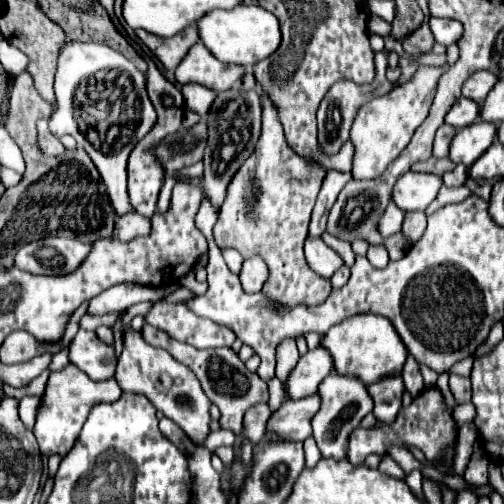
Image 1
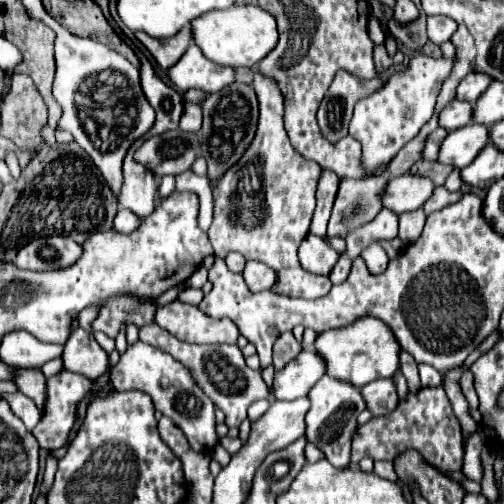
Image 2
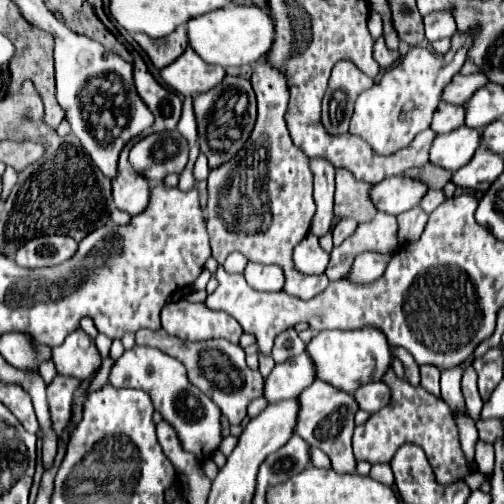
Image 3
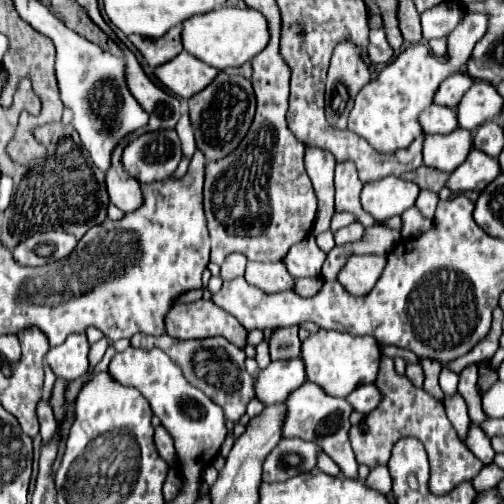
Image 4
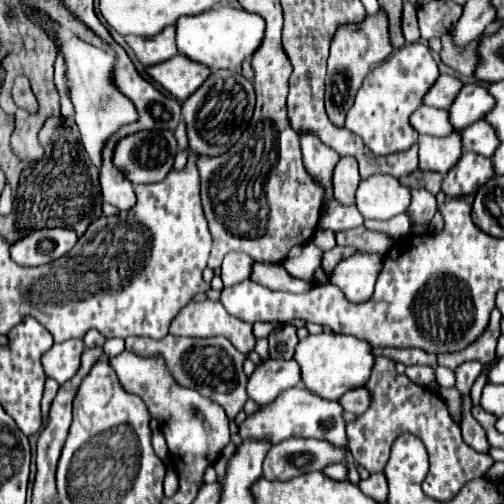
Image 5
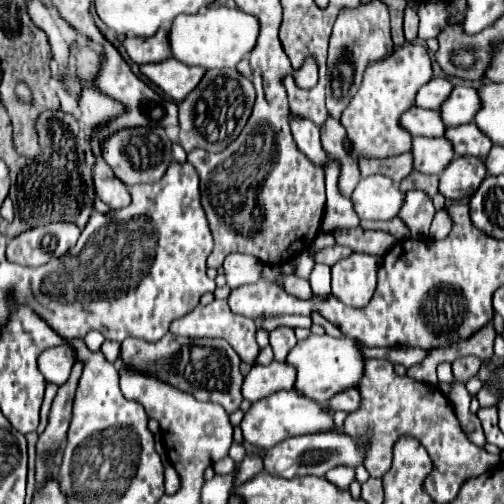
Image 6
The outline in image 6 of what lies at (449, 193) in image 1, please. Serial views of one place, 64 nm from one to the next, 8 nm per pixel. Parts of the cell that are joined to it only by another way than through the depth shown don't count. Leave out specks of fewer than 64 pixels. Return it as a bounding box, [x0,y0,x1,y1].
[398,190,434,238]

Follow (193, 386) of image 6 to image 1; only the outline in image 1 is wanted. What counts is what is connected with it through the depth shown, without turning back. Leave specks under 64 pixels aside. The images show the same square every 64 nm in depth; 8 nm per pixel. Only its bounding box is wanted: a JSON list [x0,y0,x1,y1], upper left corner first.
[142,324,268,434]

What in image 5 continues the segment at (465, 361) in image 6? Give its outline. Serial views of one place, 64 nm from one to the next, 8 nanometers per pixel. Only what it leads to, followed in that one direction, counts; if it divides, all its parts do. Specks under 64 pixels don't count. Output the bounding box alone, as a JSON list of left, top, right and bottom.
[456,362,482,396]

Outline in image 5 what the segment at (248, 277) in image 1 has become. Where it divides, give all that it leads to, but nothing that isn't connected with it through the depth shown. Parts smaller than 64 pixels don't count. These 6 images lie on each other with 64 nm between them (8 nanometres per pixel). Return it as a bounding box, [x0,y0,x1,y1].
[250,264,310,292]

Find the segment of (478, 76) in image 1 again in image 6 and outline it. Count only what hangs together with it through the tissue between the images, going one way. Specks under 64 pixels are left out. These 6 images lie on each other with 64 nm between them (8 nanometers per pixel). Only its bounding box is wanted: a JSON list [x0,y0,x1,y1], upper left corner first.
[416,78,454,108]

